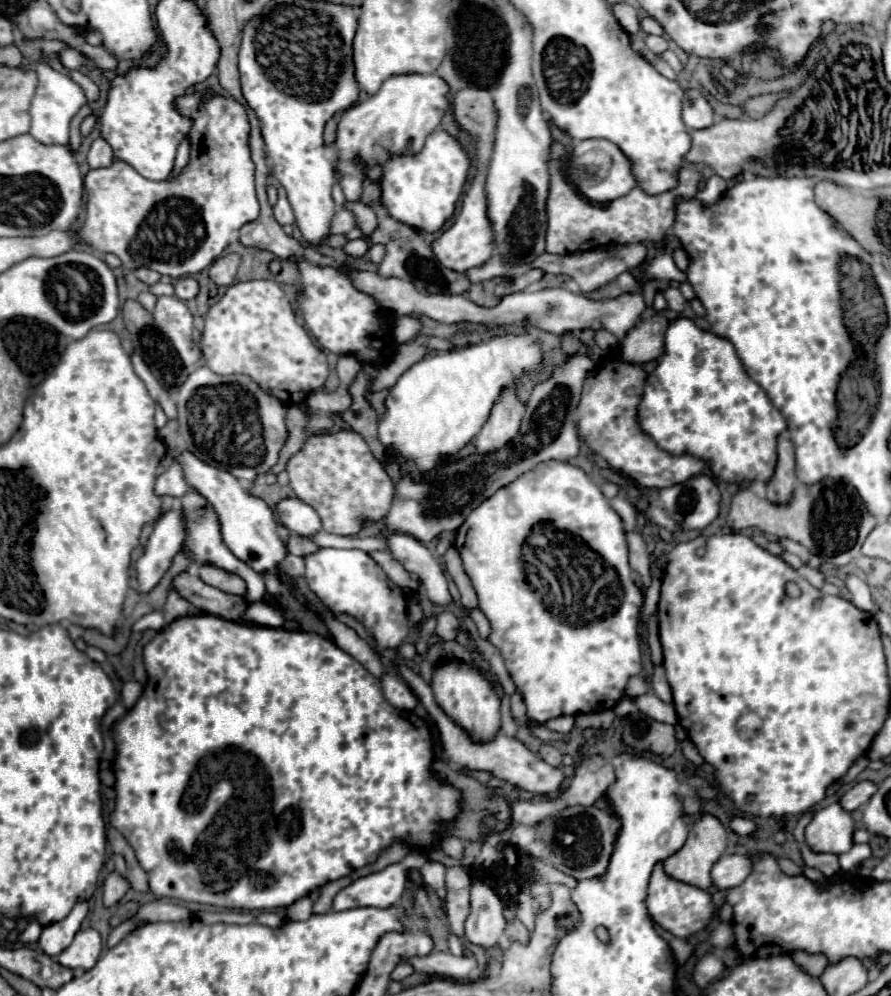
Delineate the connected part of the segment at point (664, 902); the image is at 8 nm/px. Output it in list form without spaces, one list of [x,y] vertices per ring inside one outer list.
[[[663,863],[655,865],[651,879],[649,879],[649,889],[647,889],[647,911],[655,923],[659,923],[663,929],[677,937],[689,937],[697,931],[701,931],[709,919],[713,917],[713,903],[711,895],[703,889],[695,889],[693,885],[683,885],[683,881],[671,881],[667,873],[663,871]]]

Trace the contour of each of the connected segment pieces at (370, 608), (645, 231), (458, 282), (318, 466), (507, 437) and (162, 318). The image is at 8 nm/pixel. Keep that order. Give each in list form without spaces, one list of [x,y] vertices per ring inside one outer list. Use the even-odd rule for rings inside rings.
[[[319,549],[305,557],[305,579],[311,591],[333,611],[347,613],[367,625],[377,641],[377,651],[399,647],[409,635],[407,597],[389,581],[385,571],[367,551],[361,549]]]
[[[553,143],[551,159],[549,159],[551,189],[549,189],[549,201],[547,201],[547,213],[549,213],[547,253],[557,253],[557,255],[589,251],[589,249],[605,247],[611,243],[625,245],[625,243],[639,243],[639,241],[651,241],[659,249],[659,241],[665,239],[667,231],[673,227],[673,221],[675,221],[675,199],[695,197],[699,181],[701,181],[699,167],[685,165],[679,171],[679,187],[667,193],[647,195],[641,187],[635,187],[627,195],[609,203],[609,207],[595,207],[565,181],[559,169],[561,155],[565,155],[565,147],[559,143]]]
[[[365,179],[361,201],[363,201],[365,205],[369,205],[369,207],[375,211],[375,215],[379,217],[379,227],[377,227],[377,231],[371,235],[371,243],[385,243],[385,247],[387,247],[385,259],[383,259],[383,263],[379,265],[379,271],[377,271],[377,273],[379,273],[381,277],[399,277],[399,279],[411,281],[411,283],[415,283],[415,285],[419,285],[419,287],[423,287],[423,289],[433,289],[433,287],[435,287],[435,291],[431,291],[431,293],[455,293],[455,295],[465,295],[467,289],[469,289],[473,283],[471,283],[465,275],[457,275],[455,271],[449,271],[449,269],[441,267],[439,261],[433,259],[433,251],[431,251],[431,247],[423,241],[421,233],[415,231],[415,229],[411,229],[411,227],[407,227],[407,225],[403,225],[403,223],[399,223],[399,221],[395,221],[395,219],[387,213],[387,209],[379,203],[379,197],[381,197],[379,185],[377,185],[375,181],[371,181],[371,179]]]
[[[355,431],[307,437],[305,445],[289,459],[287,473],[295,495],[319,513],[323,531],[335,535],[355,535],[365,521],[383,519],[395,497],[395,485],[385,465]]]
[[[511,385],[511,389],[503,389],[499,401],[495,401],[491,409],[491,417],[475,437],[477,451],[491,453],[507,445],[519,431],[523,411],[525,403],[519,399],[517,387]]]
[[[161,295],[157,299],[153,317],[157,327],[171,339],[173,347],[177,349],[179,357],[187,367],[193,367],[201,361],[203,353],[199,345],[191,339],[193,333],[193,315],[189,313],[187,305],[177,297]]]

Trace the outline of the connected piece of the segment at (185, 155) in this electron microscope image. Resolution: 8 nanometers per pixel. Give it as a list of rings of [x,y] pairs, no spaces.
[[[183,139],[183,143],[179,145],[179,151],[177,151],[177,165],[173,169],[173,175],[177,175],[187,165],[187,161],[189,161],[189,141]]]

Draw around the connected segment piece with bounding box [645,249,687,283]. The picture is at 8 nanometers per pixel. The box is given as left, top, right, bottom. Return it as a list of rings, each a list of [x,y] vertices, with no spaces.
[[[663,249],[663,251],[647,265],[647,275],[645,275],[645,279],[647,279],[647,277],[669,279],[669,281],[679,281],[679,283],[687,281],[687,275],[685,275],[681,269],[677,269],[677,265],[673,263],[673,257],[671,257],[671,253],[669,253],[667,249]]]

